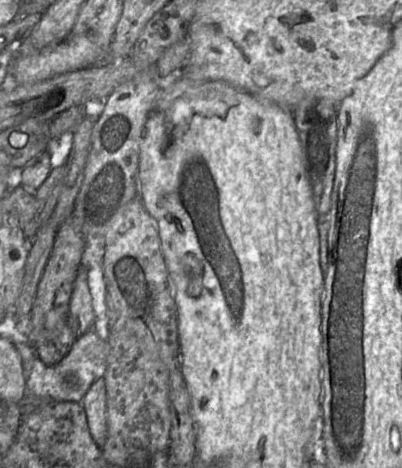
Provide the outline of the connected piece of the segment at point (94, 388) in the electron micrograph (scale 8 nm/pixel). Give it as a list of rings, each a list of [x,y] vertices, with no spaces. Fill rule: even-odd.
[[[105,379],[96,380],[85,393],[81,404],[86,414],[92,439],[103,452],[107,440],[106,407],[107,393]]]

